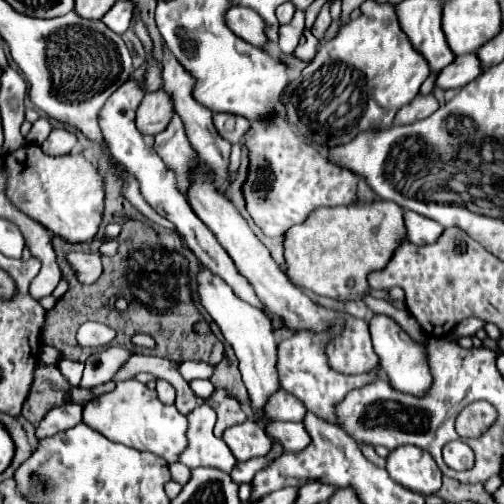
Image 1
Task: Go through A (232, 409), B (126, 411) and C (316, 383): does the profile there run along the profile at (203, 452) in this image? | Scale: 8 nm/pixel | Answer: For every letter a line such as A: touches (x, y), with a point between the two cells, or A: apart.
A: touches (215, 421)
B: touches (185, 436)
C: apart

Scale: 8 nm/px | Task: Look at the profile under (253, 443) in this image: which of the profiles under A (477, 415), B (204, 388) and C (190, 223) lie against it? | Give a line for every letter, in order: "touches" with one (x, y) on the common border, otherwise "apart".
A: apart
B: apart
C: apart

